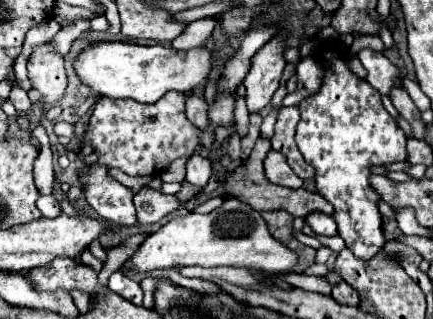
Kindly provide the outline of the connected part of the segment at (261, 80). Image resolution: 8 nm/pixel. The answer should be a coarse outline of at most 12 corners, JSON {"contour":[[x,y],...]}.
{"contour":[[282,37],[266,43],[244,79],[246,109],[260,113],[280,85]]}

